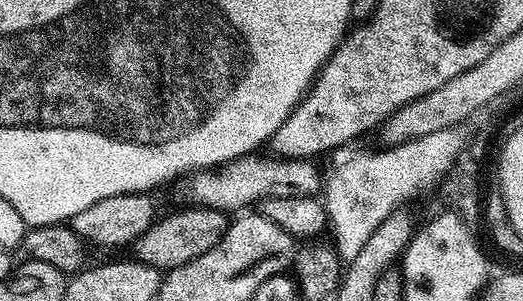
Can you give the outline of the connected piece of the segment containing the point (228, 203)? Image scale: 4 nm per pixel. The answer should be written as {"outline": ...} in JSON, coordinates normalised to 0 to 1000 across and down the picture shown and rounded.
{"outline":[[[470,512],[465,525],[377,575],[365,601],[369,638],[382,654],[377,658],[380,681],[430,704],[459,704],[488,688],[503,658],[600,658],[614,641],[616,565],[612,578],[602,535],[585,525],[489,522],[497,518]]]}

